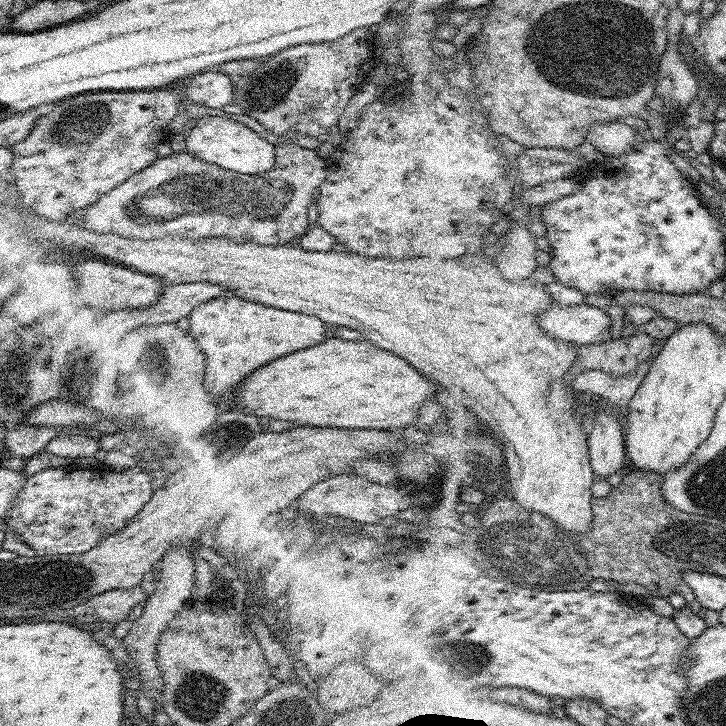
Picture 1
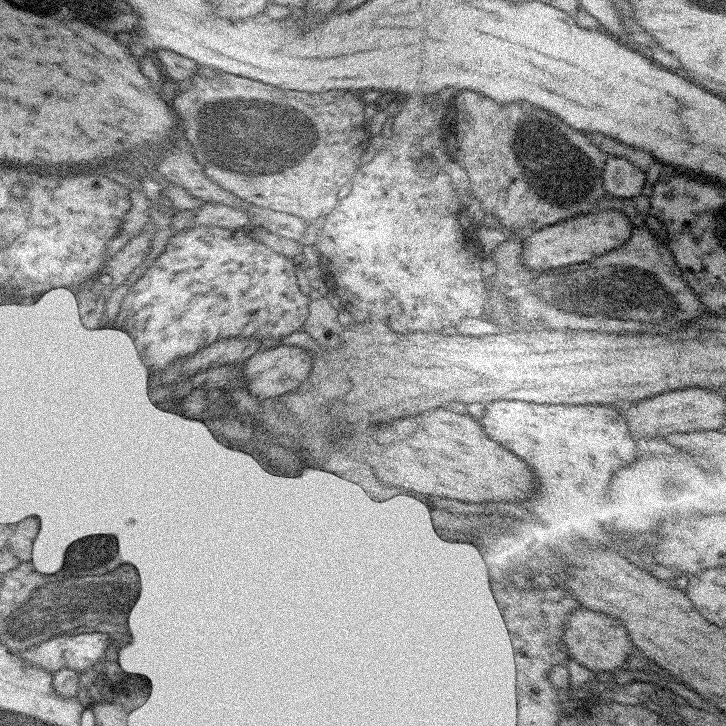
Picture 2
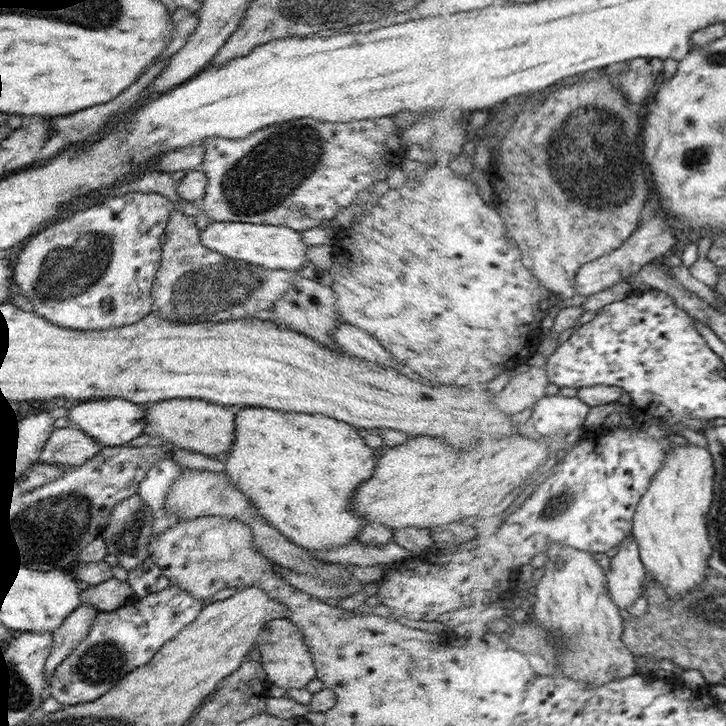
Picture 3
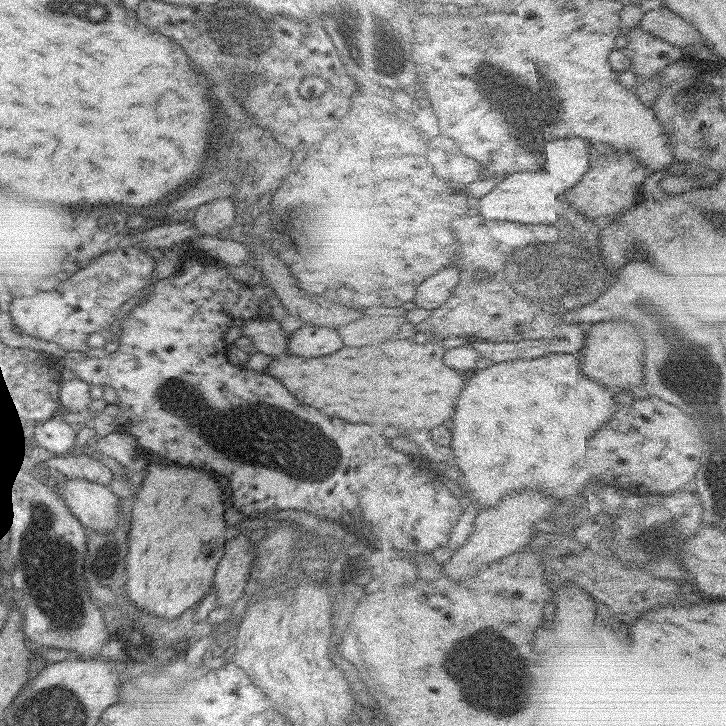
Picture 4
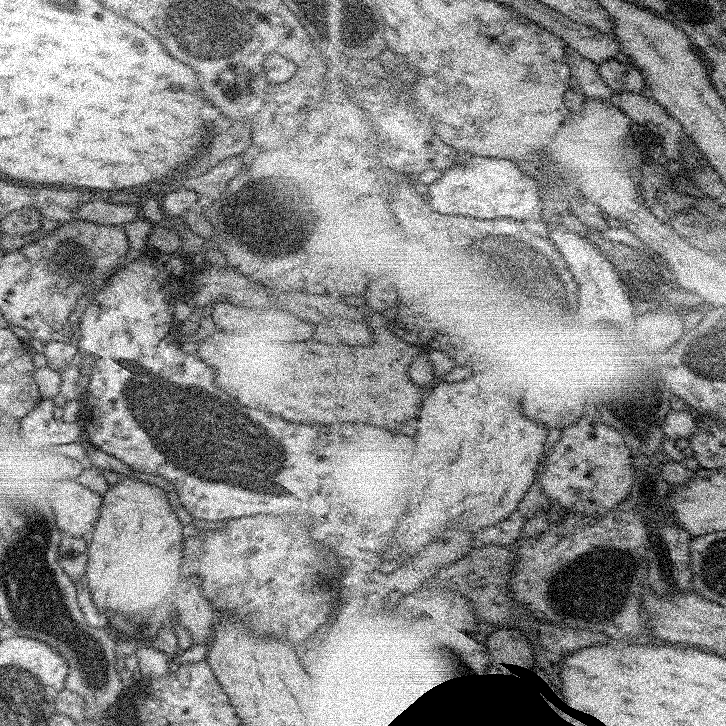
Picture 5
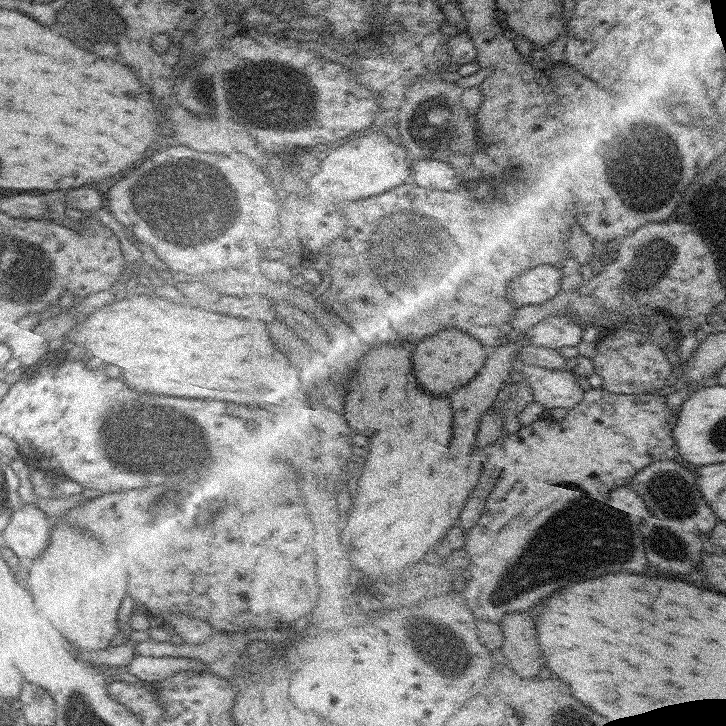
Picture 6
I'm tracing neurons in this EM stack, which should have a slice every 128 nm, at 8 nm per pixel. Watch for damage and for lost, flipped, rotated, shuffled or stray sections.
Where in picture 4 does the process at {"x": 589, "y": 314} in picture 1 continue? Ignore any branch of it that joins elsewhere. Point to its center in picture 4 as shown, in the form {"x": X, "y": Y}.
{"x": 310, "y": 341}

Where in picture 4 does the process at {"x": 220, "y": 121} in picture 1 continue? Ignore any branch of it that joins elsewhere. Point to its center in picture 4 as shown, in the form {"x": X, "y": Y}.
{"x": 531, "y": 198}

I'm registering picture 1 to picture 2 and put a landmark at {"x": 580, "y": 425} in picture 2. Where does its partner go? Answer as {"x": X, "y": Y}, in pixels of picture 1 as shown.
{"x": 237, "y": 322}

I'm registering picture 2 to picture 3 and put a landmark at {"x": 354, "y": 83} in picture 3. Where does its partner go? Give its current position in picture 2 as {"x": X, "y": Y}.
{"x": 491, "y": 48}

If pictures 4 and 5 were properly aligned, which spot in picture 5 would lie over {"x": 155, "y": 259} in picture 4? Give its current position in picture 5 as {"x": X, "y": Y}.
{"x": 120, "y": 232}

